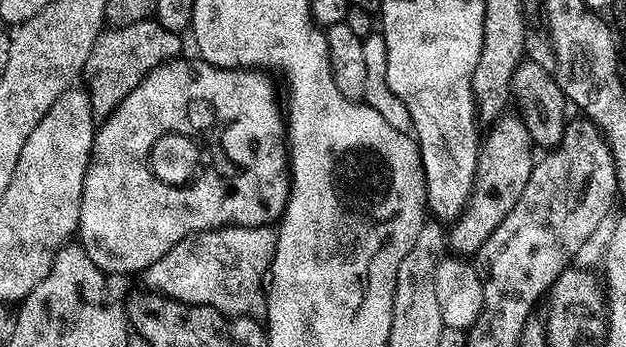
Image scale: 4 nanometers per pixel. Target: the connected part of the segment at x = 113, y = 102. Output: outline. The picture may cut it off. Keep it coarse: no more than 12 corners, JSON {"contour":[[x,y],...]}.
{"contour":[[155,18],[101,32],[83,83],[110,114],[146,73],[179,57]]}

